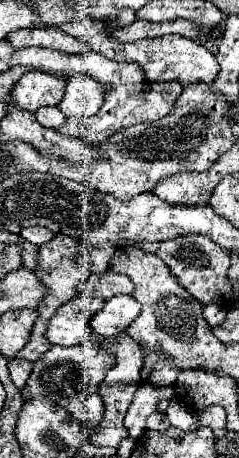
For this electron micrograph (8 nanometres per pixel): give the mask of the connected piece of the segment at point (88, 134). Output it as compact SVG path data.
M142 81L138 85L118 85L116 89L108 91L104 97L104 105L100 111L88 119L66 119L66 123L58 129L62 135L68 137L78 137L90 145L102 145L108 141L114 133L132 127L136 123L152 123L156 119L162 119L164 115L170 113L172 105L176 103L178 95L182 93L182 87L178 81L170 83L148 83Z

